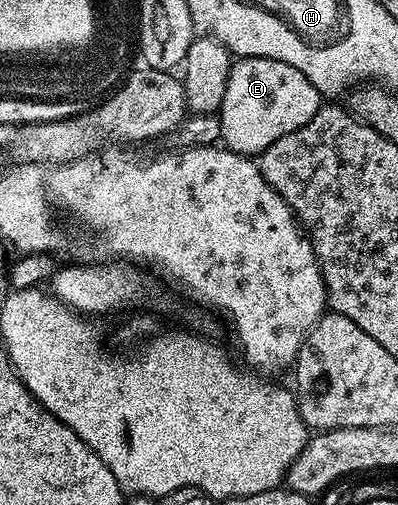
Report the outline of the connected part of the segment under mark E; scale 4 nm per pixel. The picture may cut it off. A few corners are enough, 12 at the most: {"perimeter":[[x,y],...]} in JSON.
{"perimeter":[[238,58],[220,142],[260,156],[303,129],[321,92],[291,65]]}

